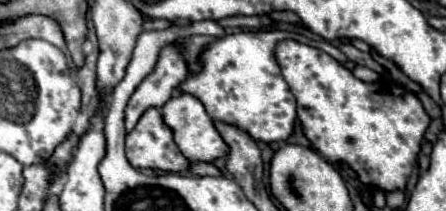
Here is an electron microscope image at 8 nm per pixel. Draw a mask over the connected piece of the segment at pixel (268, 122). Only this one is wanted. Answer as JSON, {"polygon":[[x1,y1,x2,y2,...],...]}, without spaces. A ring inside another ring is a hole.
{"polygon":[[242,31,236,35,224,35,210,45,198,57,198,63,190,67,188,77,178,85,180,93,198,97,212,121,222,121,246,131,258,143,282,143,294,133,296,99,286,85,280,65,274,57,276,43,282,39,296,39,300,43,324,49,338,63,346,63,346,55,324,39,308,39,288,31]]}

